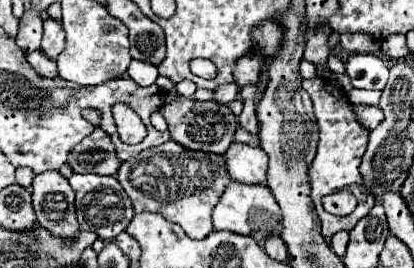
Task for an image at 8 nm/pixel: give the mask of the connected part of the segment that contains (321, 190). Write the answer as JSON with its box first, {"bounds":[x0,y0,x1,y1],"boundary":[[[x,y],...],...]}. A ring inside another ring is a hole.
{"bounds":[303,77,373,237],"boundary":[[[313,77],[313,79],[303,79],[303,89],[309,93],[311,101],[313,101],[313,113],[317,117],[317,125],[319,125],[319,145],[317,145],[317,155],[315,155],[315,161],[309,169],[309,179],[311,179],[311,199],[315,203],[315,209],[317,209],[317,215],[321,219],[321,225],[323,225],[323,237],[333,237],[335,233],[339,231],[351,231],[355,227],[355,223],[365,217],[371,209],[368,205],[373,203],[373,197],[371,193],[367,191],[365,193],[365,187],[363,187],[363,177],[359,173],[359,165],[361,165],[361,157],[367,149],[367,137],[369,137],[369,131],[365,127],[361,127],[361,123],[357,121],[357,117],[353,115],[353,107],[351,103],[347,101],[345,95],[335,95],[331,91],[331,87],[319,79],[319,77]],[[341,189],[357,189],[355,193],[359,195],[359,203],[355,211],[347,217],[337,217],[337,215],[331,215],[323,209],[321,205],[321,199],[329,193],[335,193]]]}

